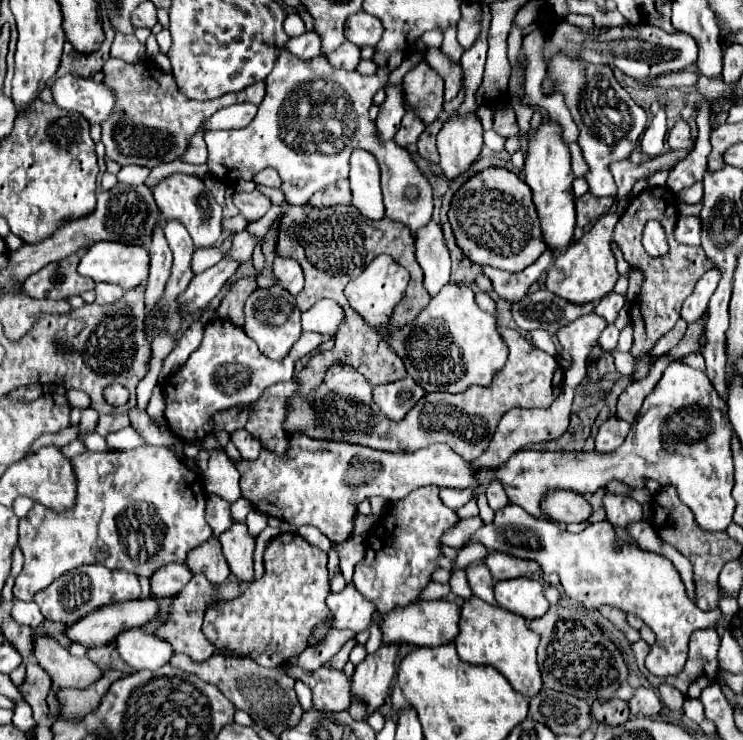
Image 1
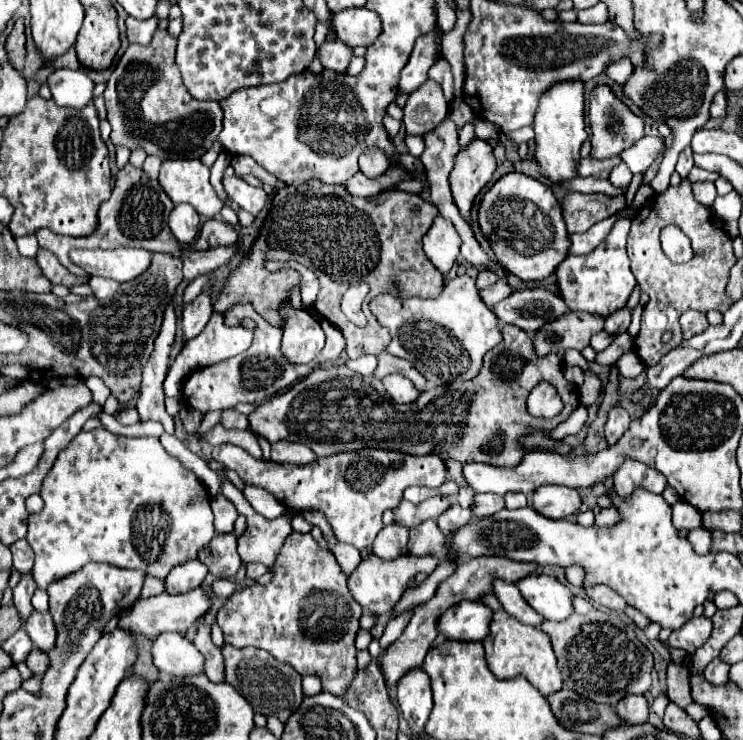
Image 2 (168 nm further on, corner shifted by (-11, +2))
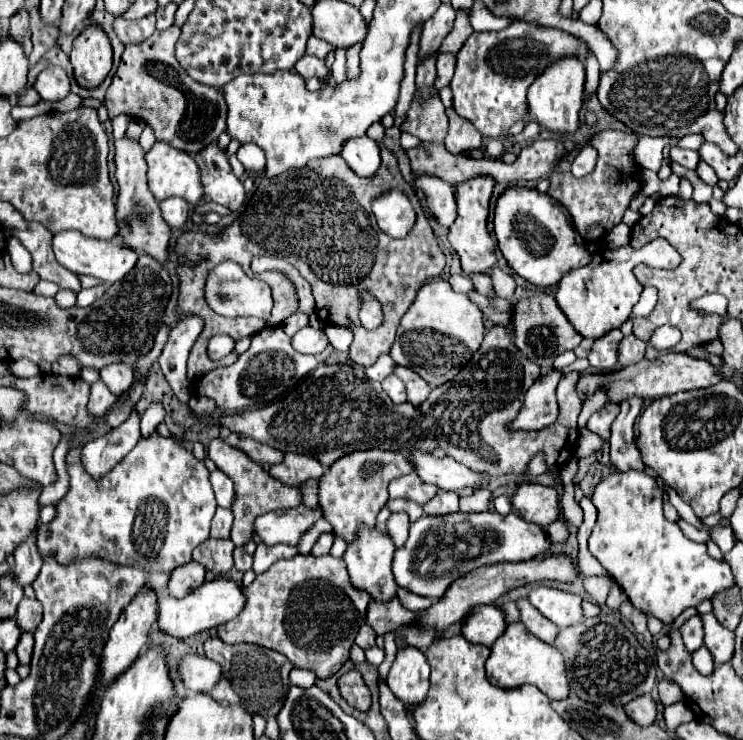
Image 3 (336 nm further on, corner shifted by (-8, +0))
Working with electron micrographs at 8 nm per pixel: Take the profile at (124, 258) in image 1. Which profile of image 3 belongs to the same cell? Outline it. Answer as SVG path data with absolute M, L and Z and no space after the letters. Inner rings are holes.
M59 232L53 236L53 252L57 256L57 262L65 266L67 270L75 274L89 274L105 284L113 284L121 280L137 262L139 254L131 248L125 248L117 240L97 240L97 238L87 238L81 232Z

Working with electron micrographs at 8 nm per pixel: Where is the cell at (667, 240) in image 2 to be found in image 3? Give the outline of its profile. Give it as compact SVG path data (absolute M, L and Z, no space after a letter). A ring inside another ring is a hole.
M653 240L643 248L635 250L631 246L621 248L601 248L593 254L587 266L567 272L557 284L557 304L573 324L573 328L585 338L601 338L613 328L619 328L629 316L639 300L641 284L631 272L635 264L647 264L651 268L677 268L681 264L681 254L667 240Z

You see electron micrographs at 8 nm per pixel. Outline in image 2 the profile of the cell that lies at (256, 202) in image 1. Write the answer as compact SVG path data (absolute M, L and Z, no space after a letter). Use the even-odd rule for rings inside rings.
M224 176L222 184L224 184L228 198L234 200L242 210L246 210L250 214L258 214L266 206L268 196L262 188L254 188L238 176Z

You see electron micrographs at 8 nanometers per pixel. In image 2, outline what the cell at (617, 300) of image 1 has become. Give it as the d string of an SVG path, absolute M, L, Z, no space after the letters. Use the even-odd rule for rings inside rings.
M624 308L624 310L618 310L616 314L608 316L606 318L606 324L604 324L604 330L612 336L618 336L622 332L628 330L628 324L630 324L630 310Z

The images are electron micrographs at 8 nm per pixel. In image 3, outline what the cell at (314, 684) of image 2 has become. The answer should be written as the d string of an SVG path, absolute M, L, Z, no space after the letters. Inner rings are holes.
M301 668L291 670L291 684L293 686L311 688L311 686L315 686L315 680L317 680L317 676L313 672L309 672L309 670L301 670Z

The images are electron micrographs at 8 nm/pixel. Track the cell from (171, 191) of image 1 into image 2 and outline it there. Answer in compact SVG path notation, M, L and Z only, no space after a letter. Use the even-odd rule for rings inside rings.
M164 160L158 182L174 204L188 202L200 216L216 218L224 206L210 184L210 168L202 160Z

